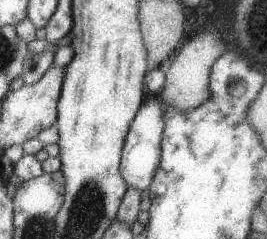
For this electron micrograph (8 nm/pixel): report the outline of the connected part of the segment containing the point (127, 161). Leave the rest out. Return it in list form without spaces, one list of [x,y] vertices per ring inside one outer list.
[[[149,94],[139,105],[139,109],[129,125],[119,164],[119,173],[126,187],[134,187],[138,191],[148,188],[160,158],[160,136],[163,130],[162,103],[155,94]]]

